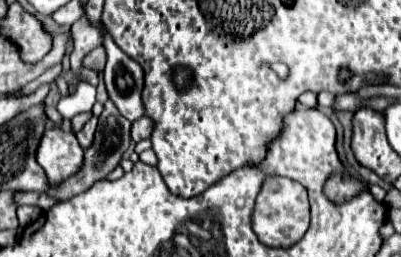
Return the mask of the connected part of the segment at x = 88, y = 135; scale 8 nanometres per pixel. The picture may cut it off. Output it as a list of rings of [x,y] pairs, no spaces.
[[[92,117],[92,119],[82,127],[82,131],[76,135],[76,137],[78,137],[78,143],[80,143],[84,149],[86,149],[86,147],[90,147],[90,143],[94,141],[96,123],[98,123],[98,119],[96,119],[96,117]]]

